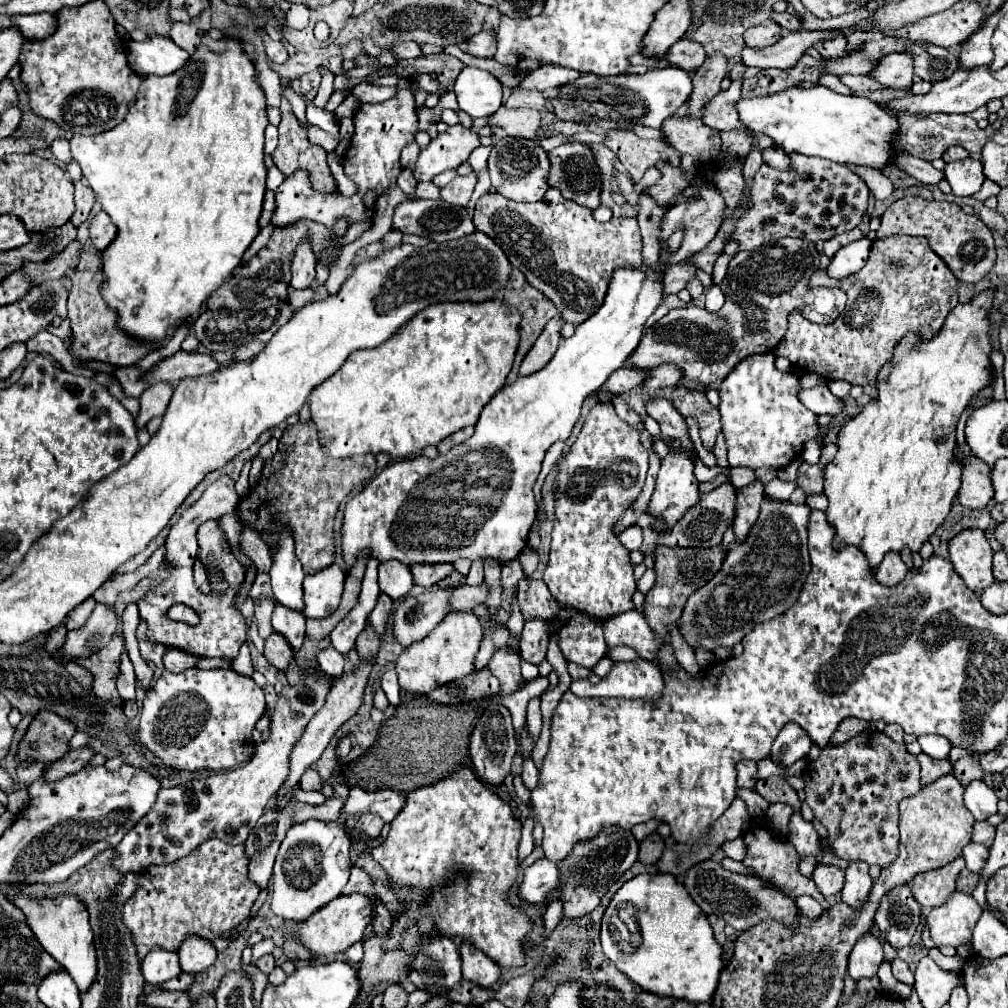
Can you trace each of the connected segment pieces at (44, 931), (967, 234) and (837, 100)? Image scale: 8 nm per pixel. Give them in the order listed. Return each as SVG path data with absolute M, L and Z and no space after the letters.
M10 897L14 905L18 905L26 919L30 929L34 931L40 945L70 973L74 983L78 985L80 993L86 993L98 973L96 965L96 949L94 949L94 933L88 923L88 911L80 909L80 903L76 897L56 897L56 899L28 899L28 897Z
M906 195L886 209L876 233L878 237L890 237L894 233L924 235L930 247L952 269L958 281L980 281L994 267L996 261L996 245L990 229L978 217L966 215L960 205L952 201L928 201L916 195Z
M824 85L788 87L780 93L740 97L736 103L740 121L754 133L768 135L786 153L822 157L836 163L854 163L884 169L892 159L892 135L896 119L866 97L840 95Z

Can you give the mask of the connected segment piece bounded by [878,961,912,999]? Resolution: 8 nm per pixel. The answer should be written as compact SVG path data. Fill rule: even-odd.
M882 961L880 969L878 969L878 979L880 979L880 987L882 987L884 991L888 991L888 993L892 993L892 995L898 995L898 997L902 997L902 999L906 999L906 997L910 995L910 991L912 991L908 985L900 983L900 981L892 975L888 961Z

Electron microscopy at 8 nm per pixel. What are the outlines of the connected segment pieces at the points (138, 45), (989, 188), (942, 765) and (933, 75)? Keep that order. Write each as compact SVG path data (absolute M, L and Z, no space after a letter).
M150 37L146 41L128 43L128 65L142 75L170 75L182 69L190 55L168 37Z
M986 179L984 185L982 185L982 189L974 195L974 199L984 201L984 199L988 199L988 197L992 197L992 195L998 195L998 193L1000 193L1000 185L994 183L994 181L990 181L990 179Z
M924 753L918 755L920 767L922 767L922 785L928 785L932 781L936 781L942 775L948 775L952 771L952 765L948 759L932 759Z
M912 43L912 45L906 45L904 53L908 53L908 55L912 53L914 73L924 81L950 77L958 69L956 55L952 55L946 49L936 47L936 45Z

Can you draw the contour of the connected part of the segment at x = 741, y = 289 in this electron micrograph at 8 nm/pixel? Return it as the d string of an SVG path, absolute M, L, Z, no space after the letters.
M784 237L780 241L764 245L762 249L756 249L756 251L740 251L730 261L728 271L726 271L728 291L726 291L724 309L720 309L718 313L708 313L694 305L672 309L658 323L654 323L654 327L646 329L638 349L628 357L628 367L640 369L640 371L650 371L658 365L672 363L682 369L682 377L694 379L702 385L712 385L716 381L724 381L724 377L728 377L730 371L748 355L768 353L768 351L776 349L778 341L784 337L786 319L792 311L800 311L812 323L832 323L844 311L846 295L842 293L842 289L822 289L822 287L812 289L810 287L810 277L818 267L820 267L820 253L814 247L814 243L804 241L804 239Z

